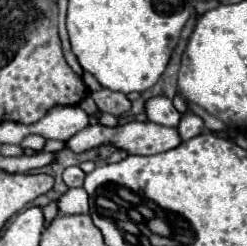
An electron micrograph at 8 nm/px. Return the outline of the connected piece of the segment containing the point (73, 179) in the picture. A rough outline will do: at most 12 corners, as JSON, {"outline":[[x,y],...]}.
{"outline":[[67,167],[63,181],[67,187],[81,187],[85,173],[79,167]]}

